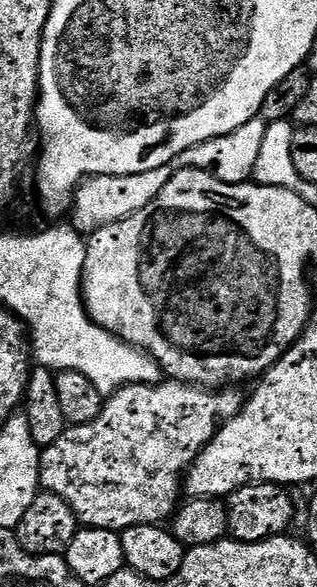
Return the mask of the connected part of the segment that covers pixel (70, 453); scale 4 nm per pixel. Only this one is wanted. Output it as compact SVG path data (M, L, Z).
M173 379L163 380L156 385L125 385L123 389L117 389L114 394L105 398L100 415L92 419L90 423L83 425L72 425L65 429L56 439L56 443L45 446L42 449L42 462L40 463L40 485L45 492L60 495L72 507L72 511L78 516L79 522L83 526L92 529L113 529L121 531L128 527L137 525L156 525L166 523L173 518L179 504L180 494L184 489L184 478L188 470L193 466L194 461L200 455L203 447L214 438L220 426L230 421L242 410L244 404L244 393L238 387L203 387L200 385L187 385L184 381L175 381Z

